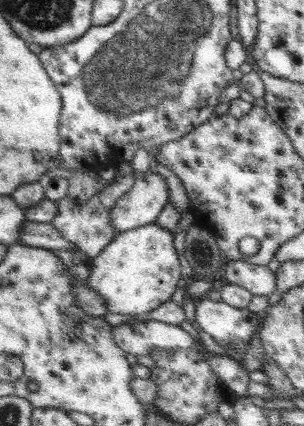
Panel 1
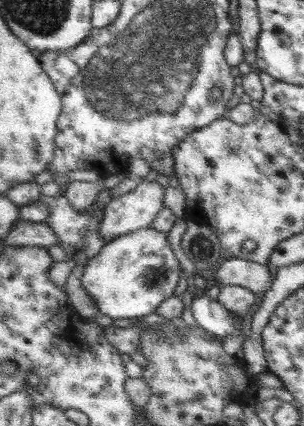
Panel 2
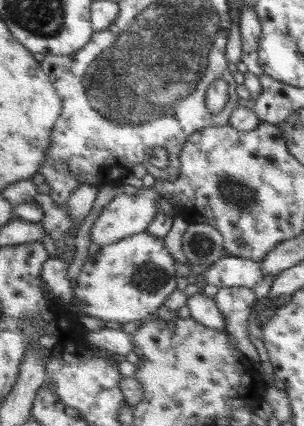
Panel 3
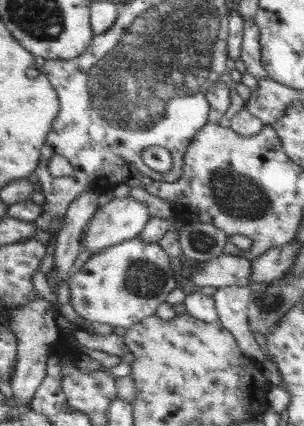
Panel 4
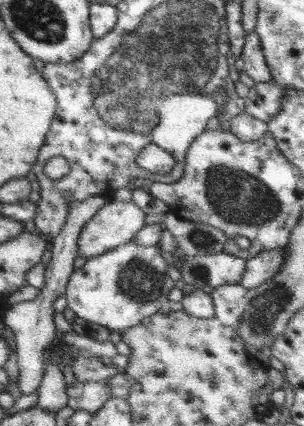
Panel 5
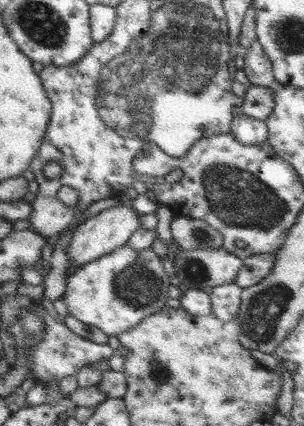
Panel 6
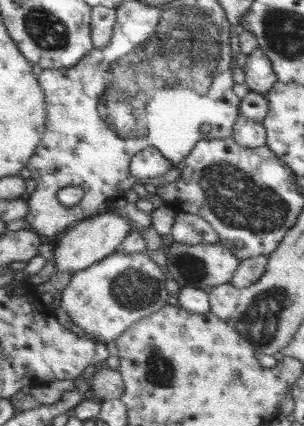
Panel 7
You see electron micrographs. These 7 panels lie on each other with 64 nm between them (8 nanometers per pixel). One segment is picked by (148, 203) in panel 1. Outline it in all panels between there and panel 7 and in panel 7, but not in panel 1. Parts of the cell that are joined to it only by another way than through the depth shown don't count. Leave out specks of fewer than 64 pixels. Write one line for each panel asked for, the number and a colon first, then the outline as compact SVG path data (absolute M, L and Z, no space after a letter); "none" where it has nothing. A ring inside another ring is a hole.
2: M143 178L137 190L107 204L107 218L103 218L101 232L109 244L117 238L123 238L125 234L151 228L155 224L159 214L165 210L163 198L167 186L161 182L161 178L153 182L145 182Z
3: M143 186L141 192L137 196L117 196L97 218L95 226L91 228L91 242L99 242L101 248L123 242L125 238L131 238L135 234L143 234L149 230L149 226L155 222L155 218L159 218L157 214L157 202L165 198L163 192L159 192L155 186Z
4: M117 198L95 214L91 224L85 230L85 250L93 256L101 254L111 246L119 246L139 238L147 224L151 222L151 214L145 204L139 204L133 198Z
5: M111 200L83 228L79 254L91 260L133 242L137 234L147 226L145 216L147 214L135 202Z
6: M119 206L119 208L111 208L111 210L103 210L101 214L97 214L95 218L89 218L85 220L77 230L75 230L75 236L71 240L71 246L69 246L69 256L71 260L77 264L77 268L85 268L87 264L127 246L131 242L131 238L135 236L135 232L141 230L141 222L139 222L139 214L129 208L129 206Z
7: M103 212L101 216L83 220L81 224L77 224L67 234L61 234L55 240L55 252L53 252L53 256L55 256L55 270L77 274L81 270L91 268L97 262L103 262L111 254L119 252L119 248L131 236L131 232L133 232L133 222L129 222L125 214Z

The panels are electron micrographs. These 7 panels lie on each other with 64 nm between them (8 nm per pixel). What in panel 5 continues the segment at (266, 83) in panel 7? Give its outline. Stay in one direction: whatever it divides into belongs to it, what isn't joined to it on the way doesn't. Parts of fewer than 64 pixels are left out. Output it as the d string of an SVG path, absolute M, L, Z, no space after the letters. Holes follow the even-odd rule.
M251 32L247 36L247 46L245 52L241 54L243 62L245 62L245 72L257 82L275 82L275 76L271 74L271 66L267 62L265 50L263 50L263 42L261 36L257 32Z

